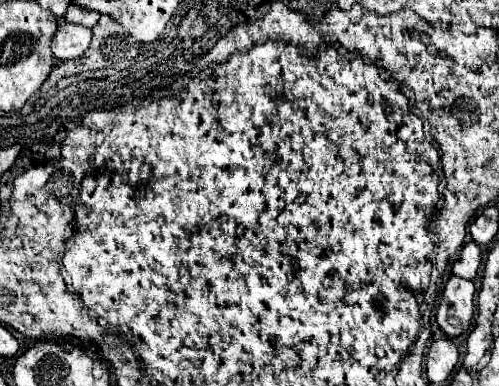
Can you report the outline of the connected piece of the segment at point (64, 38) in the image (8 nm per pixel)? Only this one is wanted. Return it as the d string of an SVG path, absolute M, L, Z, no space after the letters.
M77 23L59 25L59 29L53 37L53 43L51 43L53 55L61 61L81 57L91 43L91 35L93 33L91 33L89 27L83 27L83 25L77 25Z

